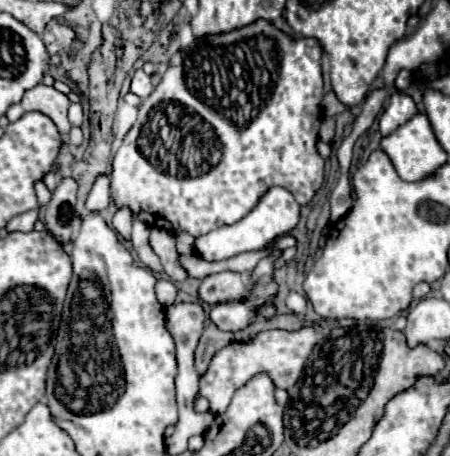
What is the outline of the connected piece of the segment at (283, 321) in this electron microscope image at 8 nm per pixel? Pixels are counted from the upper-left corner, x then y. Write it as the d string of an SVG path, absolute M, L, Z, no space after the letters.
M288 313L288 315L276 315L272 319L258 319L254 321L248 329L244 331L238 331L236 333L236 339L238 341L248 341L250 337L254 337L256 333L264 331L264 329L286 329L286 331L296 331L304 327L304 323L294 315L294 313Z

